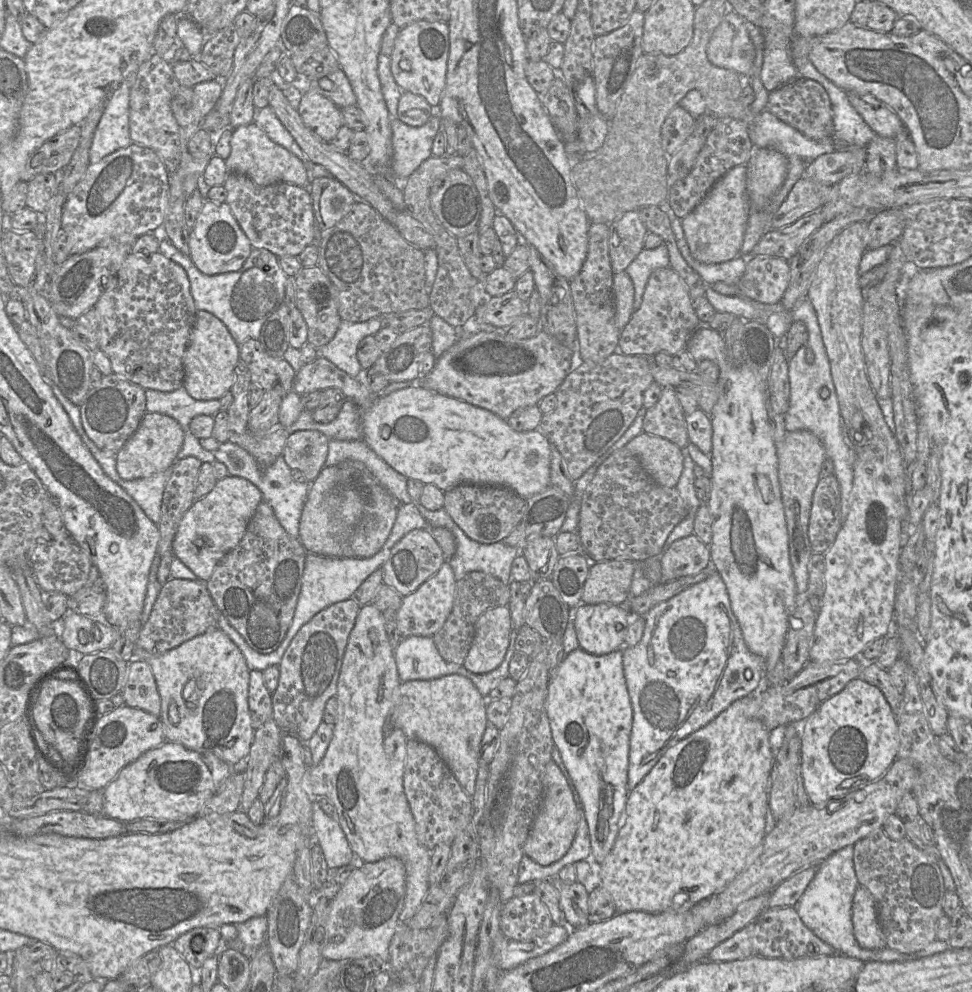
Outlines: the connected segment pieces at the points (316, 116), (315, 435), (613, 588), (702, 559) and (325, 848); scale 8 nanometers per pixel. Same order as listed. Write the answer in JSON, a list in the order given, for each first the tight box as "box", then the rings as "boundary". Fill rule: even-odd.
[{"box":[298,88,344,142],"boundary":[[[304,88],[298,113],[304,124],[325,142],[330,142],[344,125],[341,109],[316,90]]]},{"box":[282,430,329,481],"boundary":[[[316,430],[289,433],[282,456],[291,470],[298,470],[307,481],[314,481],[325,466],[329,442]]]},{"box":[582,559,636,605],"boundary":[[[626,559],[592,563],[584,583],[582,603],[621,605],[628,602],[636,562]]]},{"box":[660,534,711,582],"boundary":[[[695,534],[673,542],[660,555],[663,582],[693,576],[711,564],[710,545],[704,544]]]},{"box":[312,801,356,868],"boundary":[[[316,801],[312,804],[312,814],[314,840],[320,845],[328,868],[351,864],[356,854],[339,823],[327,815]]]}]

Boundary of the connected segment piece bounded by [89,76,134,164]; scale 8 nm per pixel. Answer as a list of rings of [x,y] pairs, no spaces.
[[[134,76],[126,78],[106,101],[89,151],[91,164],[133,143],[129,126],[130,92],[133,84]]]

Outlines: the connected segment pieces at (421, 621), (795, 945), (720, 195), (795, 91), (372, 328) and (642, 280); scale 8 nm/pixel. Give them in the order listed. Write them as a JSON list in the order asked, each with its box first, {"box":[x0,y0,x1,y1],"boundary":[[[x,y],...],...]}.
[{"box":[398,562,456,638],"boundary":[[[445,562],[439,571],[425,581],[415,592],[403,597],[398,609],[398,626],[403,638],[430,636],[442,628],[453,610],[456,595],[456,578],[452,566]]]},{"box":[707,907,835,962],"boundary":[[[796,907],[766,908],[754,921],[715,946],[707,955],[712,962],[728,962],[751,957],[782,960],[821,958],[835,954],[835,949],[819,939],[801,920]]]},{"box":[682,165,751,263],"boundary":[[[746,165],[727,171],[710,189],[696,208],[682,219],[682,226],[692,256],[703,263],[721,263],[741,254],[751,207],[746,192]]]},{"box":[766,77,833,141],"boundary":[[[797,77],[769,93],[766,110],[806,137],[818,141],[833,133],[832,106],[825,88],[815,80]]]},{"box":[318,317,384,377],"boundary":[[[384,317],[366,322],[341,322],[333,339],[318,349],[318,355],[326,358],[351,377],[357,377],[362,369],[358,358],[358,344],[369,335],[376,335],[384,326]]]},{"box":[625,243,670,310],"boundary":[[[665,243],[657,248],[643,249],[630,263],[625,272],[634,285],[634,310],[642,304],[643,295],[651,274],[659,269],[670,267],[669,251]]]}]

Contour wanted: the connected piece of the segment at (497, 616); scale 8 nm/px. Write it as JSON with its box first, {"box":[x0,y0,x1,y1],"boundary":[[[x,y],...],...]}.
{"box":[464,606,513,674],"boundary":[[[497,606],[484,612],[475,623],[475,634],[464,666],[476,674],[495,670],[504,660],[513,629],[511,611]]]}

